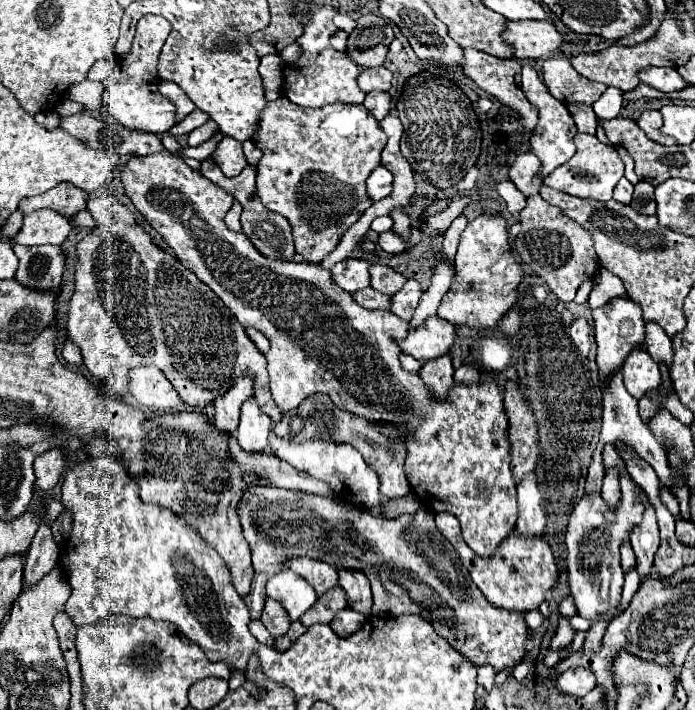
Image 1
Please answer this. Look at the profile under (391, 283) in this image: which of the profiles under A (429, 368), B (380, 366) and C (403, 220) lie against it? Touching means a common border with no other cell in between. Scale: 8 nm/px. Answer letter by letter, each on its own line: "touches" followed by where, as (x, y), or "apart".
A: apart
B: apart
C: apart

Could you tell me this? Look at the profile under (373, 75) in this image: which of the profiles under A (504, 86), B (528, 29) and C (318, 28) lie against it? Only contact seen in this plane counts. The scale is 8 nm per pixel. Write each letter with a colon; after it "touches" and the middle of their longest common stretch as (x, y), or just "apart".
A: apart
B: apart
C: touches (357, 83)

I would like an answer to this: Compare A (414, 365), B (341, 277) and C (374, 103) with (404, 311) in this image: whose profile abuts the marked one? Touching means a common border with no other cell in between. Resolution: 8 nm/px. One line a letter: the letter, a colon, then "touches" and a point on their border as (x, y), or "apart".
A: apart
B: apart
C: apart

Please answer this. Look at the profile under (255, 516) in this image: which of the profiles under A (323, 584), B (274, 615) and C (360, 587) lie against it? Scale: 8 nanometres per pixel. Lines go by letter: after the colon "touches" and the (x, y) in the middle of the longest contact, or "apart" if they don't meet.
A: touches (312, 558)
B: touches (262, 608)
C: touches (363, 574)

